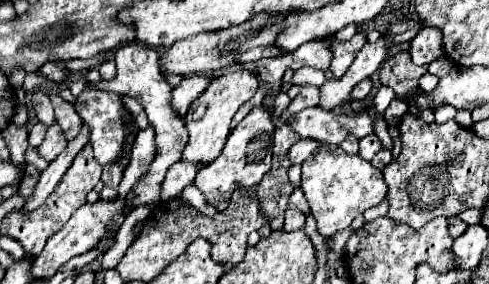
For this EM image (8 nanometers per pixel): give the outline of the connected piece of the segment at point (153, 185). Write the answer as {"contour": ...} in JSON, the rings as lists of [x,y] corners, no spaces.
{"contour":[[[129,43],[117,49],[115,55],[115,63],[117,63],[117,77],[115,81],[109,81],[105,85],[107,91],[115,91],[119,95],[127,95],[133,97],[135,101],[141,103],[141,107],[145,109],[149,123],[155,131],[155,161],[151,163],[151,169],[147,169],[147,177],[143,177],[143,181],[139,181],[139,185],[135,185],[135,193],[131,193],[131,197],[127,197],[127,209],[133,211],[139,205],[157,205],[161,203],[161,183],[165,179],[167,169],[181,161],[183,155],[183,145],[187,145],[187,127],[183,117],[171,107],[171,89],[173,85],[169,85],[165,81],[165,75],[159,69],[159,59],[157,59],[157,51],[151,49],[145,43]]]}

